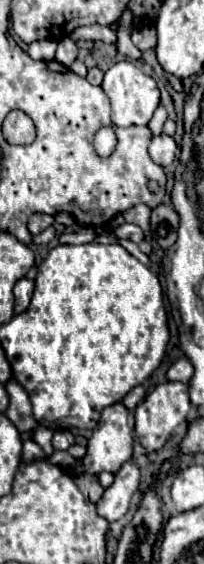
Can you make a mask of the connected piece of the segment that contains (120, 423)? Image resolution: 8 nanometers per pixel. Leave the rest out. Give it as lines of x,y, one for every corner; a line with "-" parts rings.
122,401
106,407
90,437
90,447
84,461
90,465
88,473
102,471
116,473
120,465
132,459
132,429
128,427
128,409

